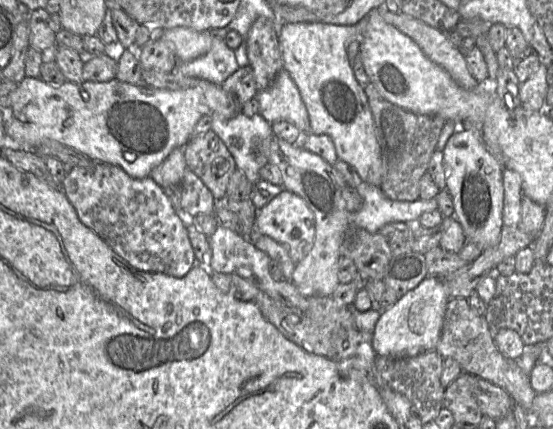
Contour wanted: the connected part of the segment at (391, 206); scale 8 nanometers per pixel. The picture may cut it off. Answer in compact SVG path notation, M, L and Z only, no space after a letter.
M338 159L333 167L343 176L346 184L355 188L362 198L360 209L352 215L352 223L370 233L377 233L384 225L392 222L404 222L414 225L423 213L438 208L436 197L429 200L417 199L415 201L391 200L382 192L380 187L363 181L356 170L342 160Z

